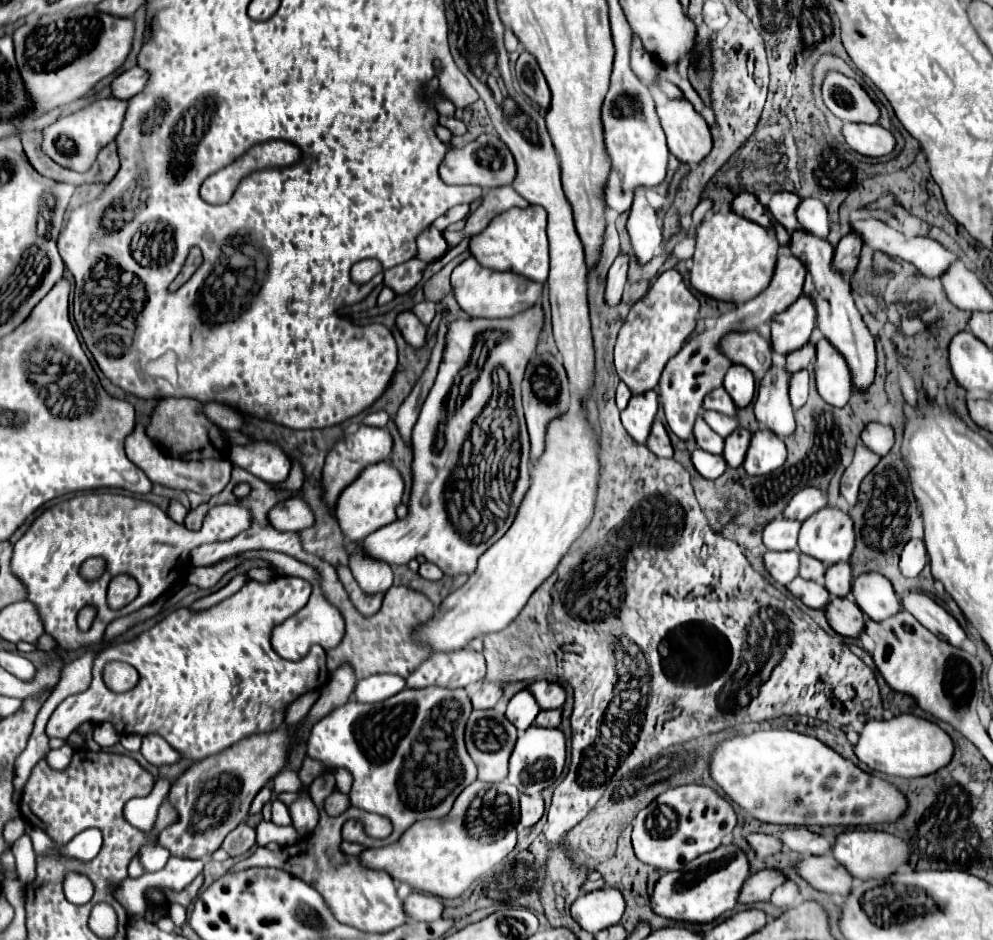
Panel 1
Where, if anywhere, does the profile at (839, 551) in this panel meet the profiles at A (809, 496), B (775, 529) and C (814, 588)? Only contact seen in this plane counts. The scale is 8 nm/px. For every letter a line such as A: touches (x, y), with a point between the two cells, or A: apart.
A: touches (814, 512)
B: touches (797, 535)
C: apart

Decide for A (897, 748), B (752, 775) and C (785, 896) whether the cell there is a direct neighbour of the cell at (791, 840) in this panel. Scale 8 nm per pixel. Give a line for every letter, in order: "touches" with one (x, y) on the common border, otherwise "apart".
A: apart
B: touches (799, 825)
C: apart

